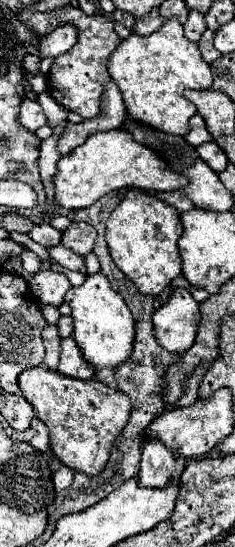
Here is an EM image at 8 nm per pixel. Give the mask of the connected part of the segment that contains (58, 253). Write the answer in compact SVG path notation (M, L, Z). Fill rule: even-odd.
M63 245L51 247L51 249L49 249L49 257L51 257L51 261L59 263L59 265L65 267L65 269L85 273L85 261L83 261L83 257L71 253L71 249L65 249Z

